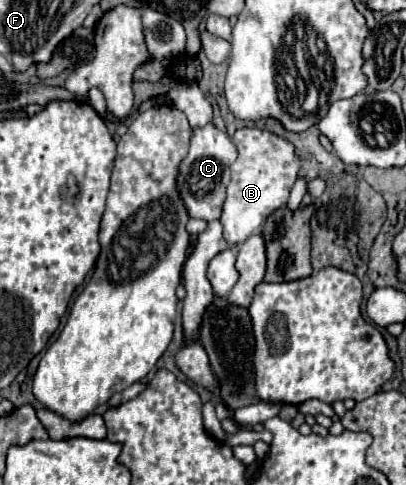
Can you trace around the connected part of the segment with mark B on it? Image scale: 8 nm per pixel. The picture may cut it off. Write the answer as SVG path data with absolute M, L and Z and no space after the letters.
M243 127L237 129L231 139L239 155L237 161L231 165L231 183L227 187L221 225L225 241L229 245L239 245L249 235L253 235L273 211L287 203L289 191L301 169L301 159L297 157L291 141L267 129Z

